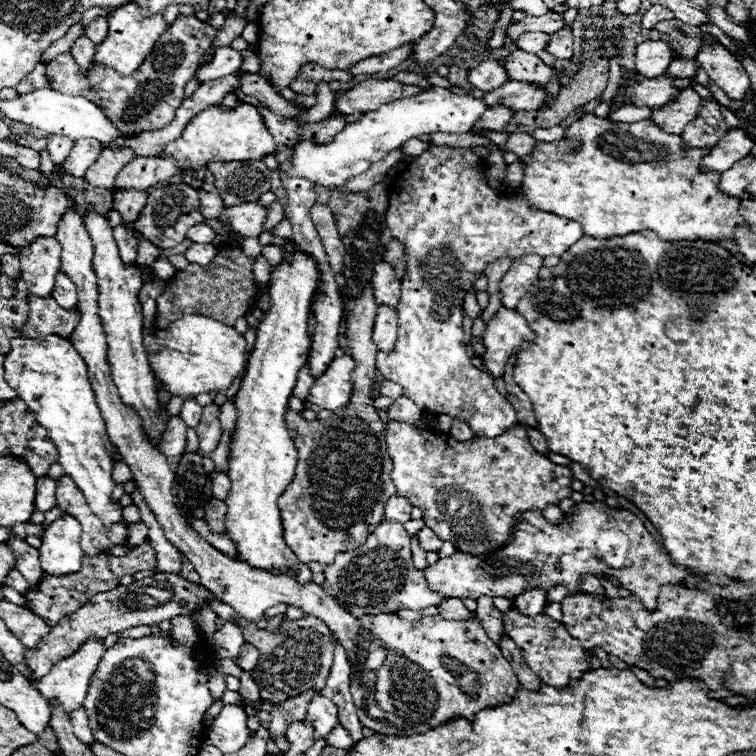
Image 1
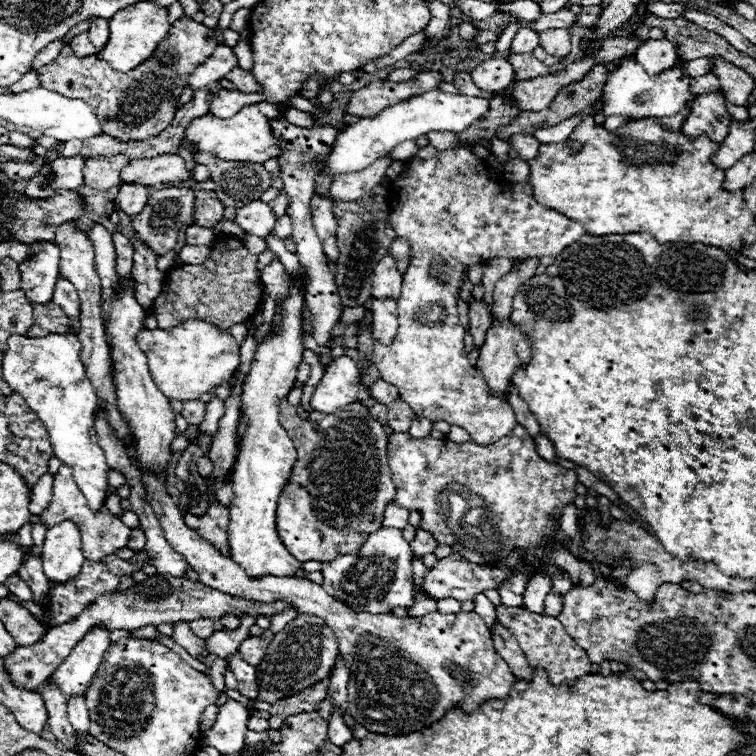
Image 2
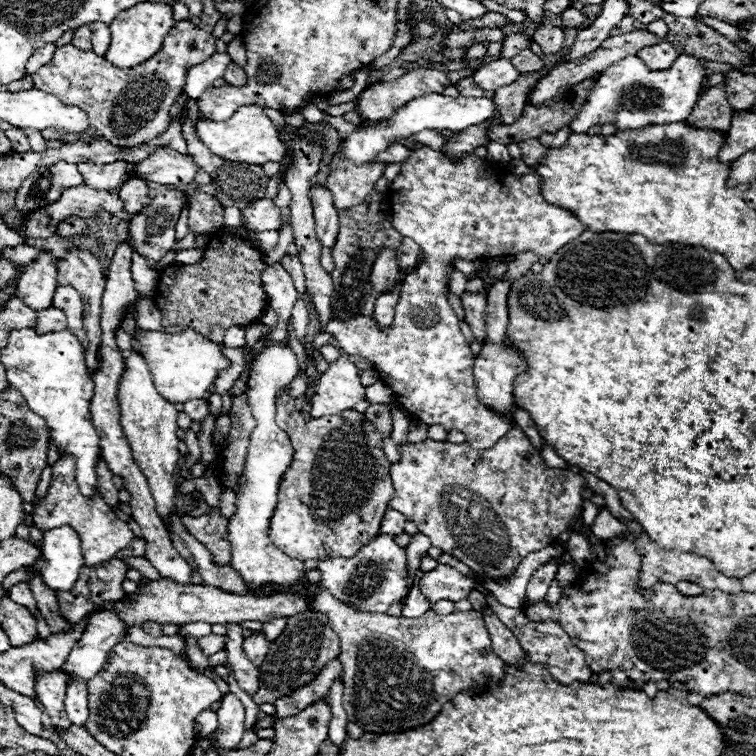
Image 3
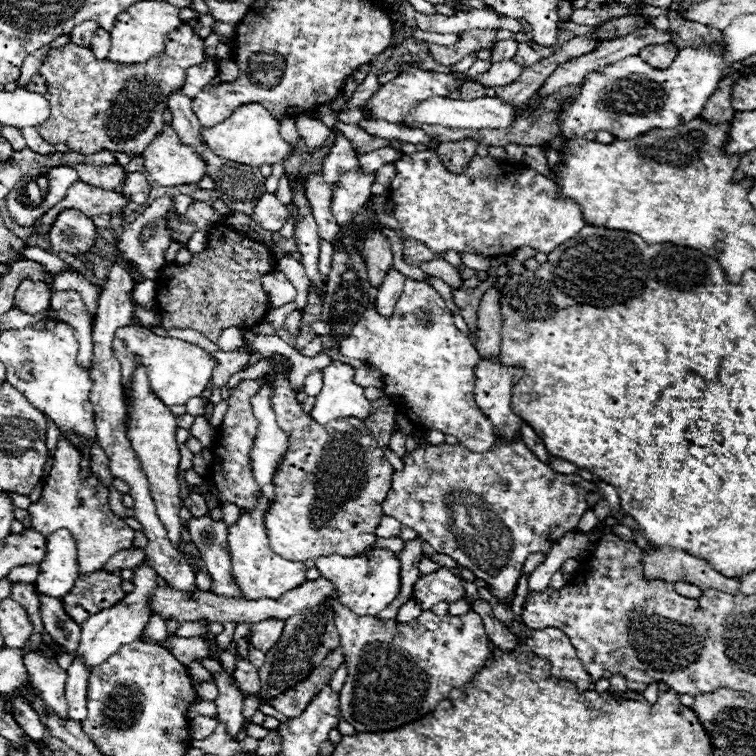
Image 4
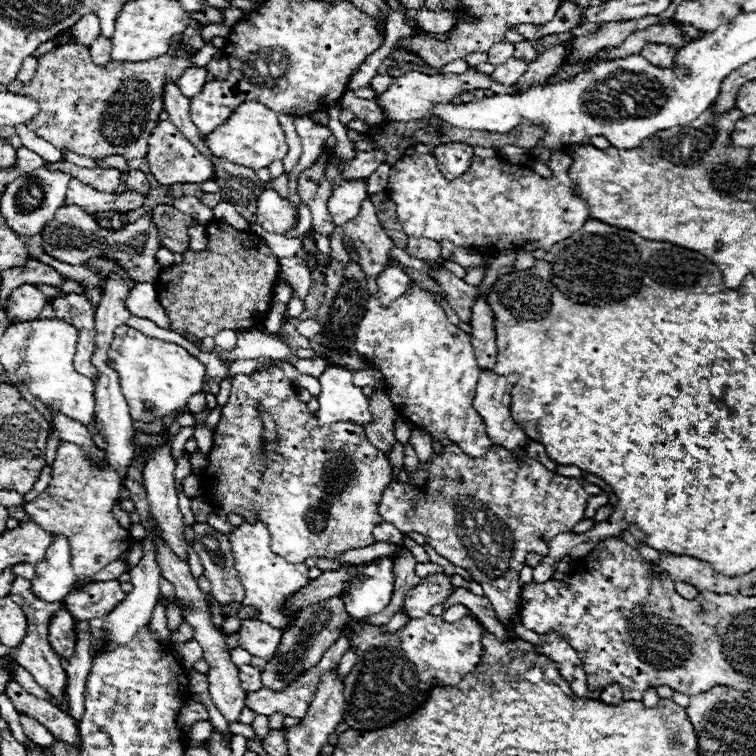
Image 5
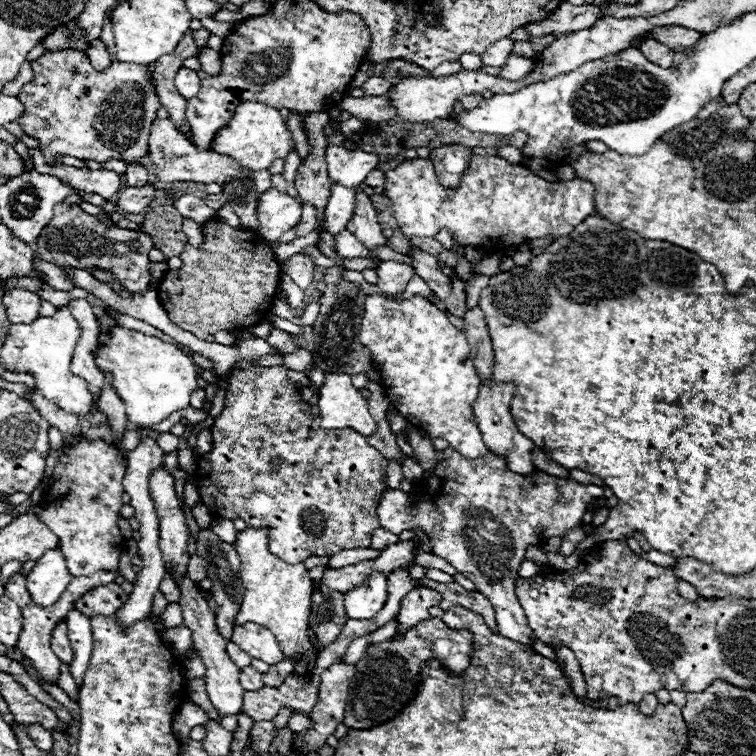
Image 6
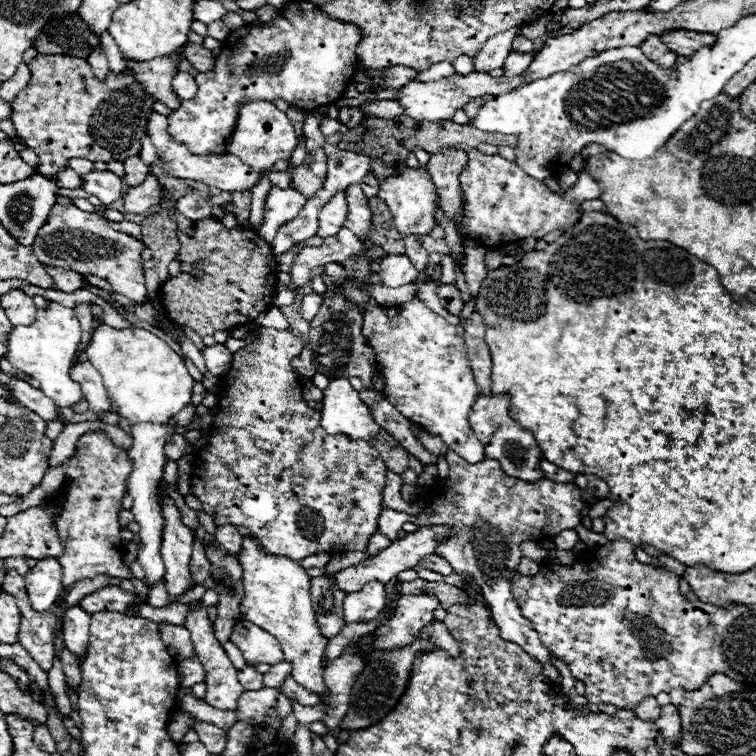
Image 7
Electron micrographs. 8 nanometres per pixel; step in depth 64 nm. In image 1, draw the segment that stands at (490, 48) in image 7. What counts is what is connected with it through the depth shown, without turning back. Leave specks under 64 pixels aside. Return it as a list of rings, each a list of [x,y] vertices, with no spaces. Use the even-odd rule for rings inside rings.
[[[524,32],[516,40],[516,46],[518,50],[524,50],[524,52],[538,52],[546,48],[546,42],[548,42],[548,36],[544,32]]]

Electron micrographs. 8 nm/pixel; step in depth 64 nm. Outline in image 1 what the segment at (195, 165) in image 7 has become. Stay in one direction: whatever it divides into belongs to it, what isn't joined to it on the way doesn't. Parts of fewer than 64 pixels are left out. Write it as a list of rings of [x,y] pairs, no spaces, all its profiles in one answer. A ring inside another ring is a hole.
[[[134,158],[120,170],[116,178],[116,188],[136,188],[148,190],[158,182],[166,182],[174,176],[180,176],[182,170],[176,166],[174,158]]]

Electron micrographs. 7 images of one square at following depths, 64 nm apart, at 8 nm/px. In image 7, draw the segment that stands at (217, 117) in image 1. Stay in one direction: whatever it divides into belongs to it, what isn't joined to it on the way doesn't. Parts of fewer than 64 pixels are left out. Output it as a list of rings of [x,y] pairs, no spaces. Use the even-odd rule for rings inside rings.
[[[254,100],[240,108],[238,120],[236,120],[236,130],[228,144],[228,152],[238,156],[244,164],[252,166],[254,170],[266,172],[268,168],[272,168],[272,164],[276,160],[288,160],[296,146],[298,146],[298,138],[296,138],[290,118],[282,110],[278,110],[272,102]]]

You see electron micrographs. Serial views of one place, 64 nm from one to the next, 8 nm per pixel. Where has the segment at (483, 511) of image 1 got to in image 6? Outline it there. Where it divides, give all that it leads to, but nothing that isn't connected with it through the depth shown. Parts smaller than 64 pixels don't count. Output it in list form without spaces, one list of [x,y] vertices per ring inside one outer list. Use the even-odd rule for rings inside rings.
[[[446,448],[444,462],[436,466],[428,480],[418,482],[410,494],[384,490],[378,520],[392,534],[412,526],[428,534],[432,552],[470,578],[478,592],[492,602],[500,636],[532,648],[534,632],[514,594],[516,572],[524,560],[526,546],[544,546],[548,538],[562,536],[566,530],[580,526],[588,502],[602,494],[600,486],[584,486],[544,472],[532,476],[514,474],[506,468],[506,460],[492,452],[484,458],[468,460],[456,450]],[[546,552],[550,565],[561,570],[572,570],[579,564],[579,556],[574,552],[564,556],[560,552]]]

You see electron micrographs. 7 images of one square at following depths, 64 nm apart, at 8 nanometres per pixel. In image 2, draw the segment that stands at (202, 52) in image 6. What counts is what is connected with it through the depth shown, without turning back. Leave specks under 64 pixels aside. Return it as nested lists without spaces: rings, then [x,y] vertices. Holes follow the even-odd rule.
[[[236,66],[236,70],[230,70],[228,72],[228,80],[242,92],[256,92],[258,90],[258,84],[254,80],[254,76],[242,68]]]

